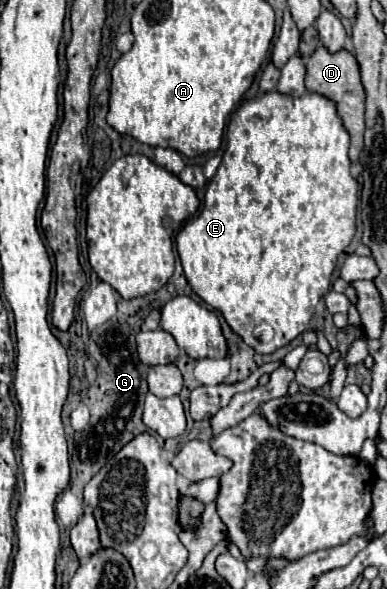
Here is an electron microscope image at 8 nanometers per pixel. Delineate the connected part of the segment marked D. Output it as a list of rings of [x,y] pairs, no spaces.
[[[319,45],[309,57],[307,57],[307,77],[305,87],[309,91],[321,93],[337,103],[337,113],[343,119],[345,129],[351,135],[351,149],[349,157],[351,161],[357,161],[361,149],[363,149],[363,131],[365,131],[365,89],[361,85],[359,77],[359,63],[355,61],[355,55],[341,49],[337,53],[331,53],[325,45]]]

